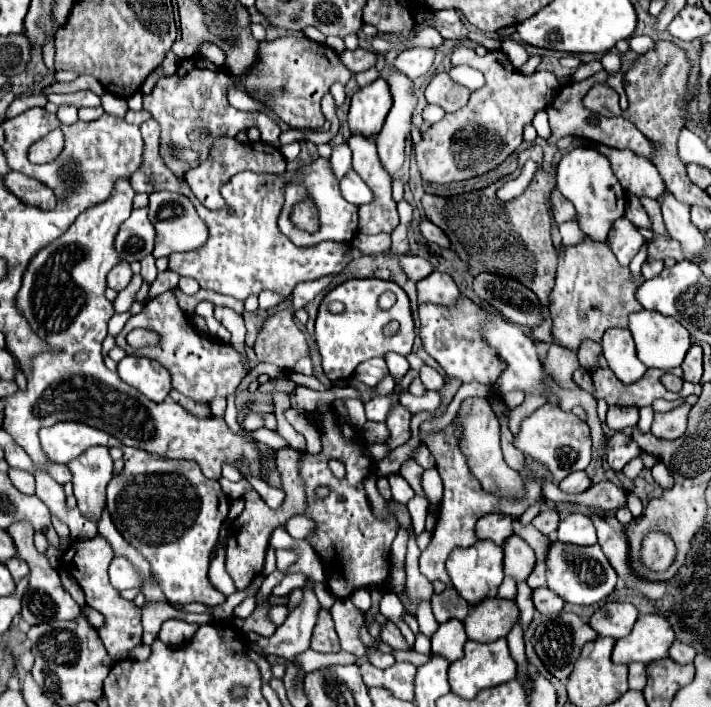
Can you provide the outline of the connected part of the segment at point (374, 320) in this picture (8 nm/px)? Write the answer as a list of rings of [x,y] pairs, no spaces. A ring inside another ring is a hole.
[[[350,279],[332,291],[322,299],[318,307],[318,317],[316,317],[316,327],[314,327],[314,337],[318,343],[318,351],[322,355],[322,367],[324,373],[330,381],[338,379],[350,379],[356,371],[356,367],[372,357],[384,357],[388,351],[408,355],[412,351],[414,343],[414,321],[410,315],[410,303],[408,295],[392,281],[380,281],[380,279]],[[384,291],[394,291],[396,293],[396,303],[392,309],[382,311],[378,307],[378,297]],[[332,301],[342,301],[344,311],[340,315],[332,315],[328,311],[328,303]],[[396,319],[400,323],[400,331],[394,337],[386,337],[382,333],[382,327]]]

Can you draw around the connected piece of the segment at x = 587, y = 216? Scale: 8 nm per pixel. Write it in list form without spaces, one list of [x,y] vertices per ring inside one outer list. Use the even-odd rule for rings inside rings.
[[[576,147],[560,159],[556,167],[556,189],[574,203],[580,217],[580,229],[594,241],[606,241],[614,221],[624,217],[626,191],[612,173],[610,161],[594,147]]]

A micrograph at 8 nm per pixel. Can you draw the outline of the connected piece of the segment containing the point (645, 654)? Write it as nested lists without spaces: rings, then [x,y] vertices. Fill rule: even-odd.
[[[640,615],[632,633],[618,639],[612,651],[614,663],[630,665],[640,661],[644,665],[668,657],[674,641],[674,631],[660,615]]]

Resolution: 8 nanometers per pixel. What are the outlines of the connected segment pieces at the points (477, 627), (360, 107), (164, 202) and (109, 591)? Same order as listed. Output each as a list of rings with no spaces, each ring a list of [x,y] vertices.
[[[486,599],[480,605],[476,605],[464,625],[466,625],[466,635],[472,641],[480,643],[490,643],[500,637],[506,637],[510,629],[518,623],[520,611],[518,605],[510,599]]]
[[[376,79],[368,87],[362,87],[354,93],[350,111],[348,111],[348,125],[352,135],[374,137],[380,133],[384,119],[392,107],[392,95],[388,83],[384,79]]]
[[[172,191],[150,193],[148,209],[150,209],[150,221],[156,227],[156,245],[152,251],[152,255],[156,259],[176,253],[176,251],[184,253],[184,251],[192,251],[192,249],[200,249],[200,245],[204,245],[204,241],[208,239],[208,227],[198,217],[198,213],[188,197],[184,197],[180,193],[172,193]]]
[[[100,535],[86,539],[86,541],[74,541],[66,555],[70,555],[70,575],[78,581],[86,595],[86,605],[100,611],[106,617],[106,623],[102,629],[98,629],[100,639],[106,645],[106,651],[112,655],[114,661],[128,657],[128,653],[140,645],[142,639],[142,623],[140,623],[140,609],[132,603],[120,597],[120,593],[110,585],[108,581],[108,565],[114,559],[114,551],[108,545],[108,541]]]

